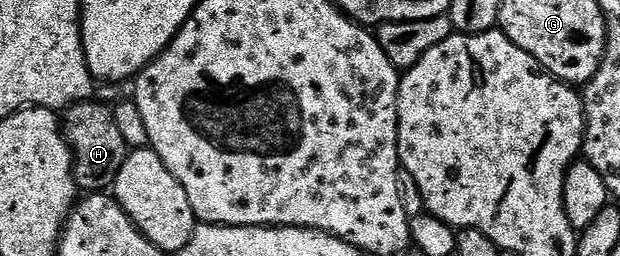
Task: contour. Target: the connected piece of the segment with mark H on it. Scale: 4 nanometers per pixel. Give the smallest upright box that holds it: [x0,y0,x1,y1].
[63,100,131,191]

